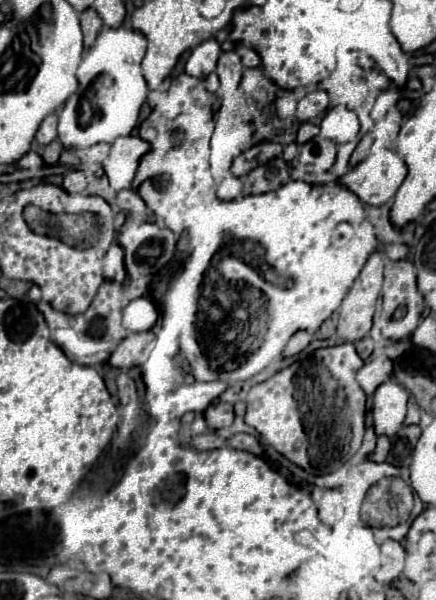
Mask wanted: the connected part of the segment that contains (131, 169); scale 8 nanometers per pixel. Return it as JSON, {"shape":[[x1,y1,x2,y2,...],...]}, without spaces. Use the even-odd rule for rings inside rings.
{"shape":[[138,135,118,137,118,141,110,145,110,155,104,161,104,169,110,181,110,187,114,191,120,191,132,185,132,179,138,169,138,161,148,151,150,151,150,143,140,139]]}

